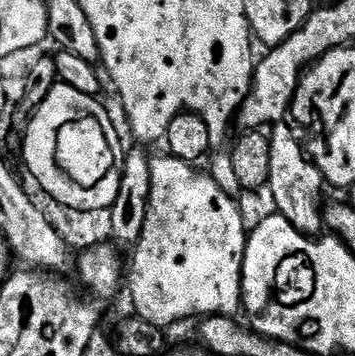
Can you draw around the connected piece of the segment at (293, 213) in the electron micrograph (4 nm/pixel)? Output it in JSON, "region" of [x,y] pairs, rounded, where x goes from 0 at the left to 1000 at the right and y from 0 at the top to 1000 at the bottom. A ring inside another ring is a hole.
{"region":[[[806,346],[780,348],[761,374],[761,480],[752,539],[777,576],[780,601],[803,610],[851,660],[873,669],[899,663],[913,643],[913,604],[901,553],[918,511],[907,489],[876,455],[842,382]]]}

